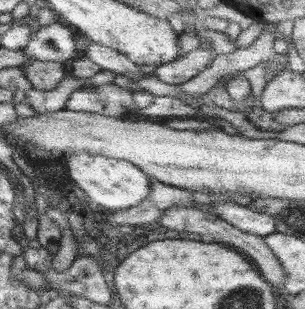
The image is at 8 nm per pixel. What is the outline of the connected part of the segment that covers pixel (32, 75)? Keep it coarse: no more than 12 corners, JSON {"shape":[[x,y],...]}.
{"shape":[[32,59],[27,76],[37,89],[59,88],[67,64]]}

